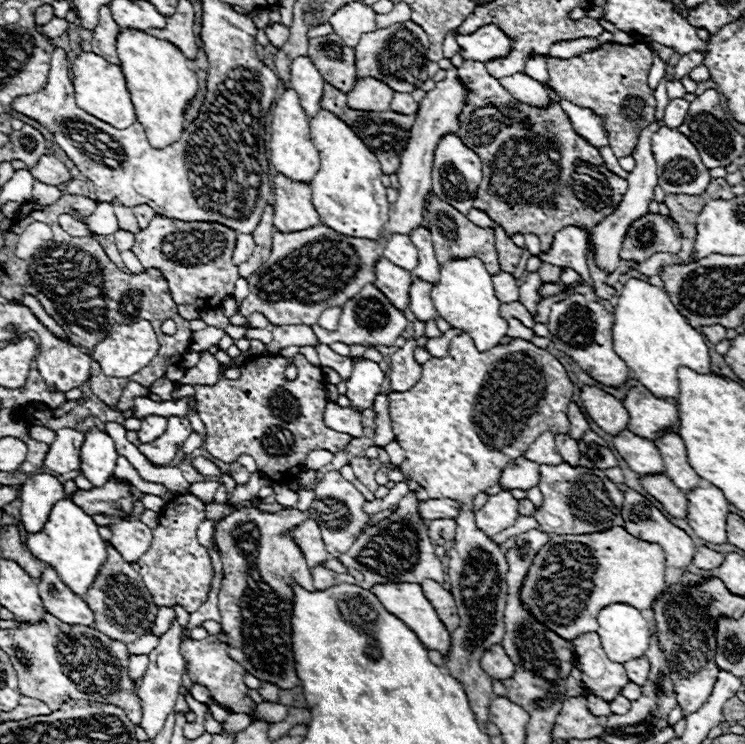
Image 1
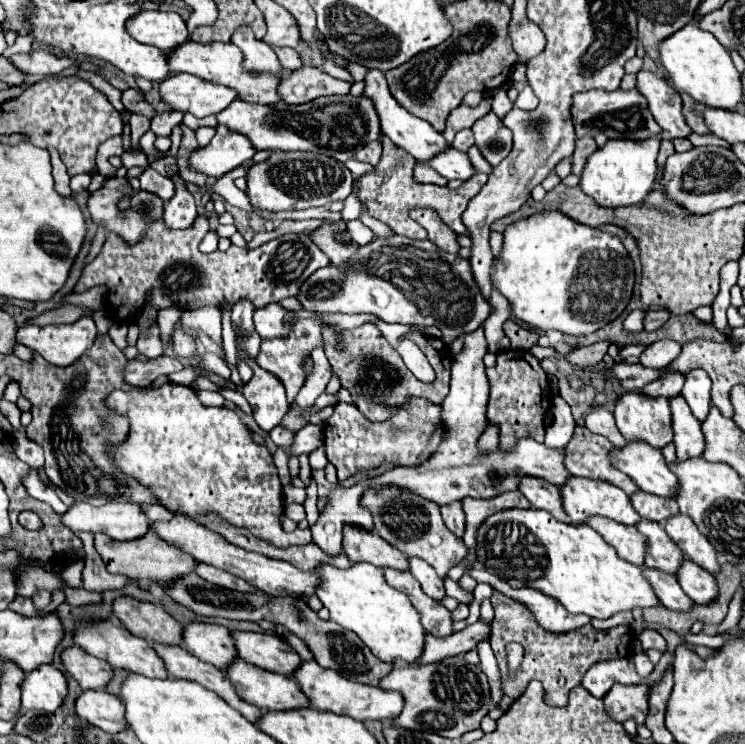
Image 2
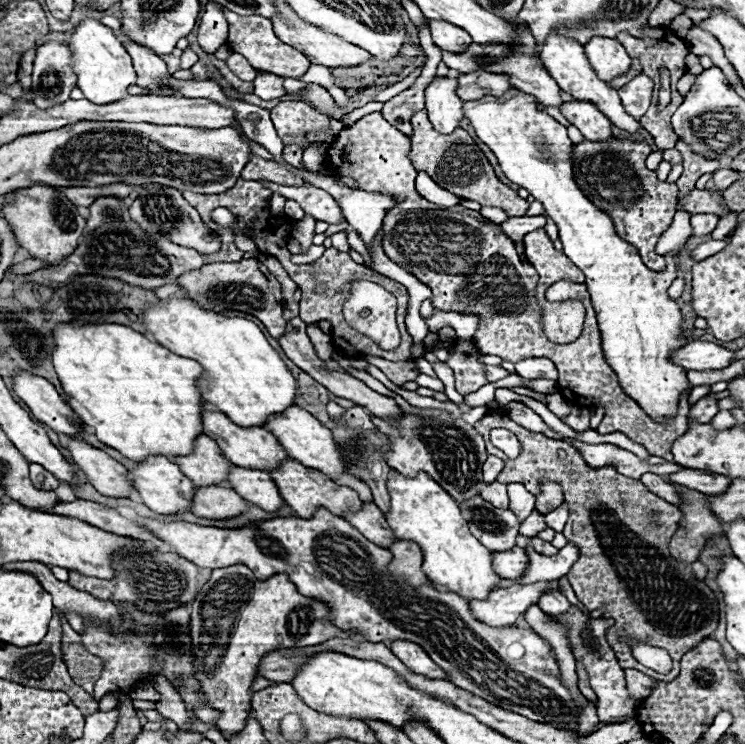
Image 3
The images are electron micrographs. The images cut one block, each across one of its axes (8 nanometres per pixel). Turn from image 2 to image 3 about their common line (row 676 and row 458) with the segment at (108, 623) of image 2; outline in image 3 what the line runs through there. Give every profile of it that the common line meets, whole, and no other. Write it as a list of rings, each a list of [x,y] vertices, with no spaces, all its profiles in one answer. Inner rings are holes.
[[[148,458],[140,464],[136,464],[136,470],[130,474],[142,502],[158,512],[158,514],[164,514],[164,516],[170,516],[170,514],[182,514],[182,512],[190,512],[192,508],[192,498],[194,498],[194,492],[196,492],[196,486],[192,484],[192,480],[188,480],[180,468],[176,468],[174,462],[170,462],[168,458]]]

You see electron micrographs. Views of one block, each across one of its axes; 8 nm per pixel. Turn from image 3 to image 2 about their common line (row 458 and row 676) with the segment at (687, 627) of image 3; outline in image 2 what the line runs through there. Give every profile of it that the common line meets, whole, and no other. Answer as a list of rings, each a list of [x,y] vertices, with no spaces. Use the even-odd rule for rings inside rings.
[[[494,592],[494,596],[490,600],[492,600],[492,606],[496,608],[496,616],[492,620],[492,650],[496,654],[496,660],[498,660],[498,666],[502,672],[504,692],[512,700],[516,700],[520,696],[520,692],[526,690],[530,680],[540,680],[544,686],[546,704],[548,706],[566,706],[568,692],[582,682],[582,678],[590,666],[604,662],[604,660],[616,660],[622,656],[622,638],[624,638],[624,656],[626,658],[630,656],[630,652],[628,652],[628,644],[632,640],[630,626],[616,626],[616,628],[602,632],[602,630],[594,630],[590,624],[586,624],[584,628],[578,628],[574,632],[556,634],[556,632],[544,630],[536,622],[534,614],[528,608],[524,608],[522,602],[512,600],[500,592]],[[508,640],[518,642],[524,648],[524,660],[516,672],[516,678],[510,678],[510,674],[508,674],[508,660],[506,660]]]

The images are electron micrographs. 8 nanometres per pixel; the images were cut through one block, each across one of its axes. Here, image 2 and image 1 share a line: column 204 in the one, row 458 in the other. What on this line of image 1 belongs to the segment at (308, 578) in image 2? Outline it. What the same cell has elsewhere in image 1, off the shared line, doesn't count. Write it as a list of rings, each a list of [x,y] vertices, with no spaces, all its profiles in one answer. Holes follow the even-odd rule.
[[[542,432],[536,438],[536,442],[532,442],[532,446],[526,450],[524,456],[532,462],[538,462],[538,464],[562,464],[564,462],[558,448],[556,448],[552,432]]]

